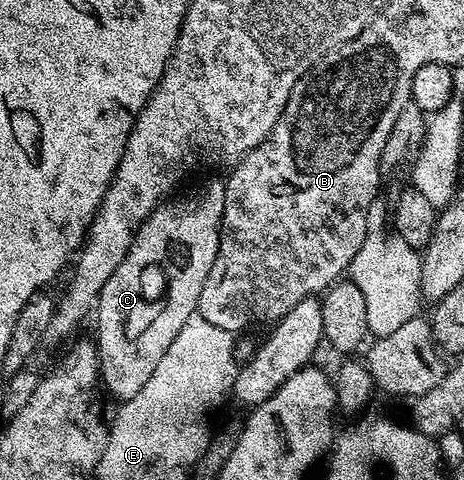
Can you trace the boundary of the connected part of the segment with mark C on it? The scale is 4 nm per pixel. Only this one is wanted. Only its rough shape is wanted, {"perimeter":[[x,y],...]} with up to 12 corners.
{"perimeter":[[224,182],[157,206],[94,307],[103,389],[142,390],[197,313]]}

